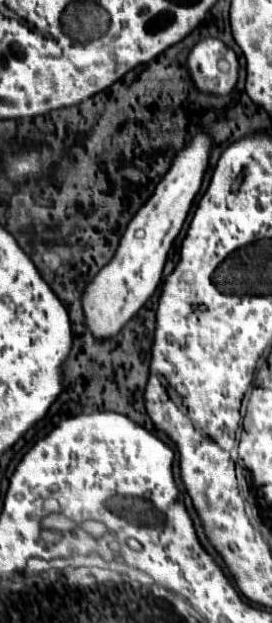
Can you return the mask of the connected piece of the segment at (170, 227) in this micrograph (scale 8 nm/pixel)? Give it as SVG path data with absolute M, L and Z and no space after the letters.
M202 132L196 134L188 148L184 148L174 158L170 172L156 186L152 198L136 212L128 224L112 262L108 262L84 288L82 310L90 334L98 334L98 338L110 338L110 334L118 334L118 330L122 330L122 326L126 326L126 322L132 320L136 312L146 304L146 300L156 292L162 280L166 254L188 216L194 196L200 190L202 176L208 166L210 146L210 138Z

